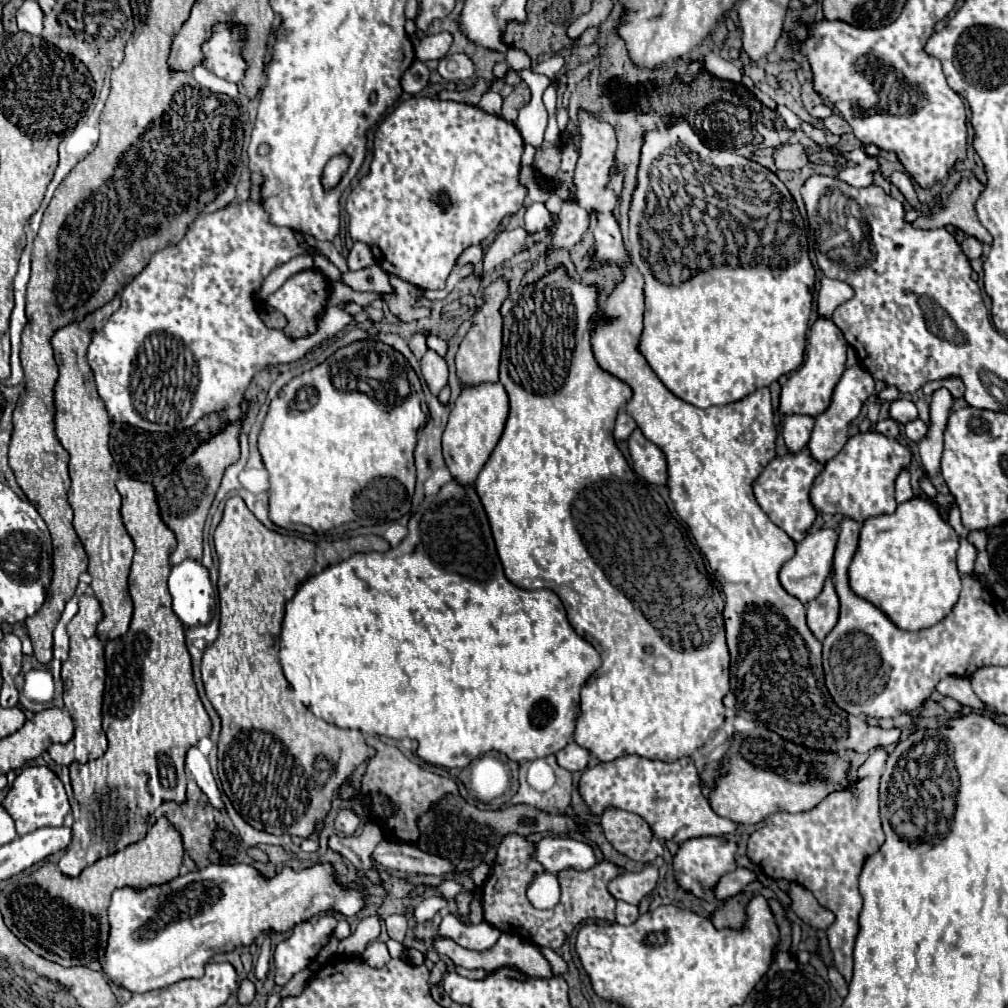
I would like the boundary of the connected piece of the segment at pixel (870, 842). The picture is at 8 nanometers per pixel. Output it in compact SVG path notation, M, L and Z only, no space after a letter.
M879 747L857 769L859 781L855 783L855 787L851 787L849 791L831 793L829 797L825 797L825 801L821 801L821 805L817 805L805 813L773 813L771 817L765 819L763 827L757 829L749 837L749 843L747 843L747 857L755 865L759 865L761 871L769 879L797 881L799 885L803 885L817 897L819 905L823 905L835 913L835 923L827 931L827 937L829 937L829 947L833 951L835 967L839 969L839 973L845 977L847 983L851 981L851 975L853 975L853 945L855 945L855 937L859 933L859 911L861 911L861 895L857 889L859 875L861 875L861 869L863 869L867 857L877 853L879 847L885 843L885 833L881 829L881 819L879 819L877 789L879 789L879 777L881 777L881 771L885 769L887 759L889 759L889 753L883 747Z

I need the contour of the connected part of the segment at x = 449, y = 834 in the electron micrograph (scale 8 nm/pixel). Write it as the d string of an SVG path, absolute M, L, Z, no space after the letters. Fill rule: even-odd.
M445 795L441 797L427 813L423 813L417 819L419 825L419 839L415 841L415 847L429 855L443 857L447 861L457 861L457 859L479 859L487 865L493 863L497 845L501 843L501 837L507 833L517 833L517 835L533 835L533 833L567 833L569 829L577 829L573 819L563 817L563 815L551 815L545 811L539 811L529 805L511 805L503 807L497 811L481 811L475 805L469 805L461 795Z

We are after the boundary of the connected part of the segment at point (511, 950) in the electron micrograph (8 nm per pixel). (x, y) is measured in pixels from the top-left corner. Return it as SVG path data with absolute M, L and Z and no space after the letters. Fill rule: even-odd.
M503 933L503 935L499 937L499 941L497 941L491 949L487 949L487 951L463 949L461 945L457 945L455 941L451 941L451 939L447 939L447 937L435 937L431 945L437 949L437 953L449 957L455 965L461 965L461 967L465 967L465 969L485 969L485 971L491 973L491 971L495 971L495 969L499 969L499 967L509 965L509 967L517 967L517 969L529 973L531 977L549 977L549 975L551 975L551 967L549 967L547 959L545 959L533 945L523 943L521 937L517 937L517 935Z

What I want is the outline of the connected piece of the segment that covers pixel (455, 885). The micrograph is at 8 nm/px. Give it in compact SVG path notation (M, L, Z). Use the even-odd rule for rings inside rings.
M443 879L443 881L437 885L437 891L441 893L444 899L452 900L460 892L464 892L464 888L456 879Z

